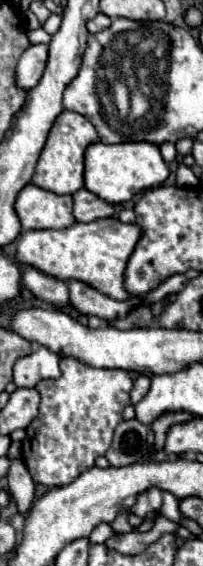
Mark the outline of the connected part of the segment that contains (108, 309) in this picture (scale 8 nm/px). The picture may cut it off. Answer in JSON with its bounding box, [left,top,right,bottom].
[68,280,140,320]

